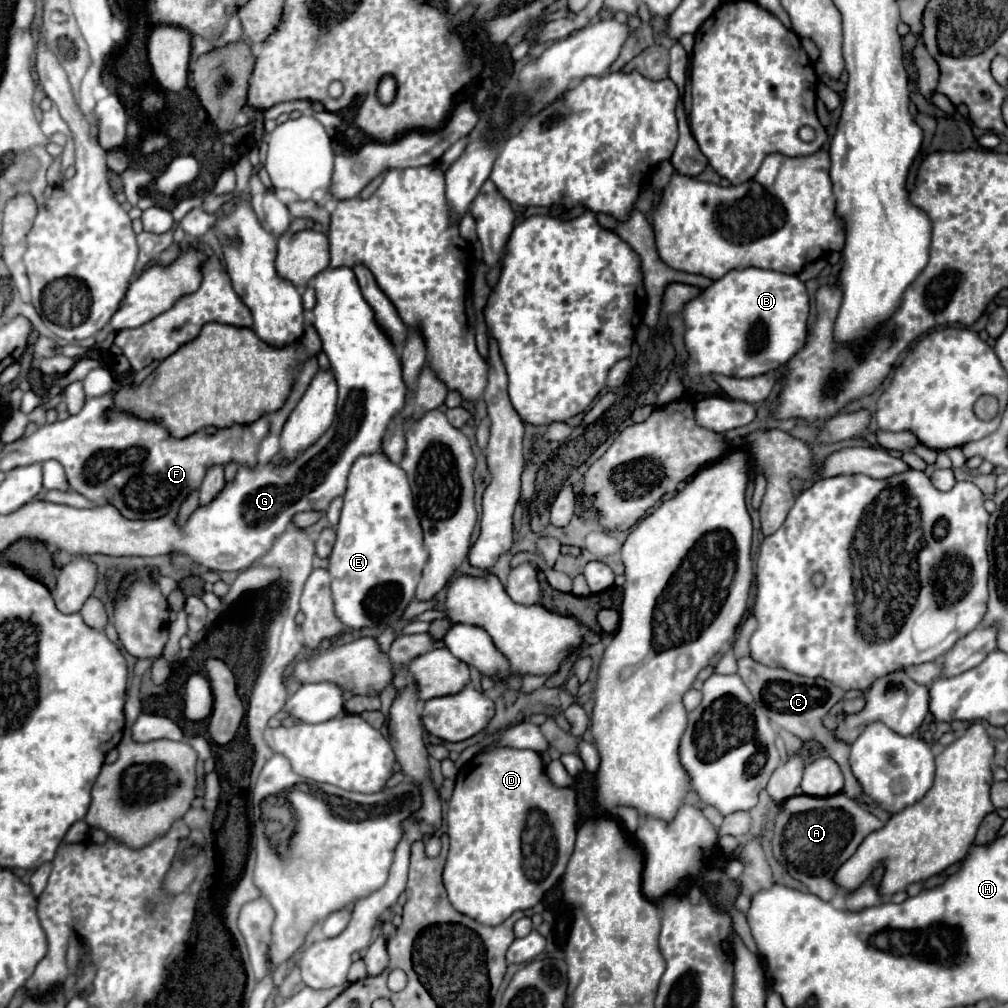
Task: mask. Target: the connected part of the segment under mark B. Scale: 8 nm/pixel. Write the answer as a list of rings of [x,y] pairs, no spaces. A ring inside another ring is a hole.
[[[762,268],[732,270],[720,280],[714,280],[710,288],[706,288],[698,298],[690,300],[684,306],[686,320],[684,340],[690,354],[684,368],[692,376],[692,380],[700,380],[702,376],[710,374],[750,378],[776,370],[784,366],[804,346],[808,312],[810,312],[808,292],[796,276]]]

